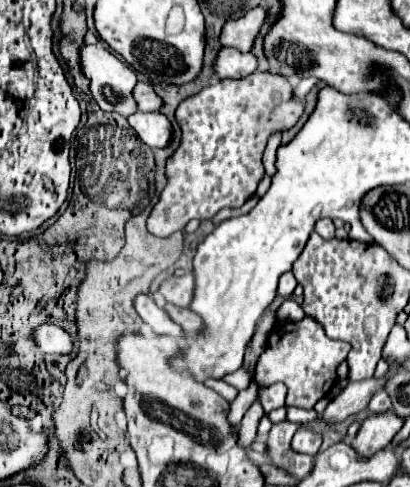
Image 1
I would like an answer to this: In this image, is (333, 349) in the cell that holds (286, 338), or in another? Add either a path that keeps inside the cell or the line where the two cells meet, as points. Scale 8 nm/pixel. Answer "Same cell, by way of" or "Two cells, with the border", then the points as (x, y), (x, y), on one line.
Same cell, by way of (309, 345)

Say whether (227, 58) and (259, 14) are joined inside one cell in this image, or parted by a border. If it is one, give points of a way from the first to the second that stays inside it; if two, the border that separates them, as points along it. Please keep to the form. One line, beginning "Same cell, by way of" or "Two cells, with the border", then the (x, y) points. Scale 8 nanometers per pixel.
Two cells, with the border (221, 47), (236, 48), (236, 50), (239, 50), (243, 53), (250, 51)

